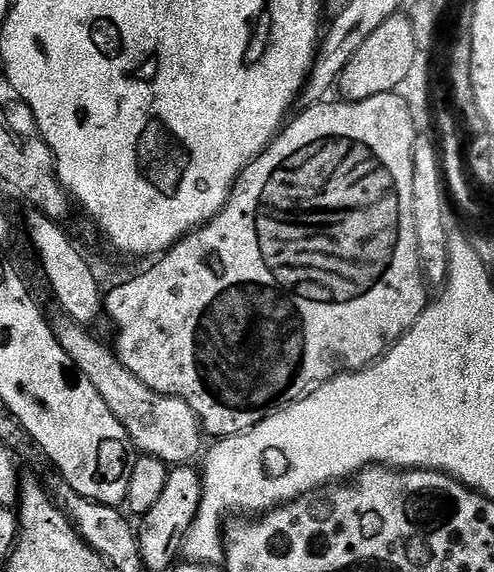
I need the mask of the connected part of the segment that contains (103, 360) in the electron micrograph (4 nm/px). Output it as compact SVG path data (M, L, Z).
M58 316L58 319L55 317L52 325L56 340L60 340L60 348L68 352L80 373L92 380L96 392L100 392L116 420L120 420L120 424L128 432L130 441L143 455L158 458L161 462L176 467L193 463L193 458L198 453L198 457L203 453L202 424L198 421L196 412L192 412L192 408L183 398L158 394L145 386L135 374L124 368L111 347L109 350L100 339L90 335L91 331L87 327L65 316Z

